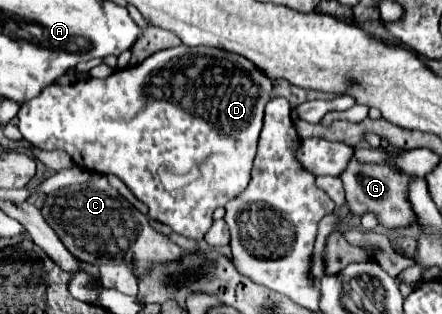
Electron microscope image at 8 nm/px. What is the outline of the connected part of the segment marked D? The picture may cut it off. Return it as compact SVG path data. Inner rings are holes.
M185 45L179 47L171 47L165 51L157 51L153 53L153 57L147 57L145 61L141 61L141 65L133 65L127 69L119 69L113 75L109 75L107 79L93 79L89 77L85 79L77 79L71 85L49 85L49 89L43 89L37 97L33 97L33 101L25 101L17 113L19 119L19 131L23 135L25 141L29 141L33 147L43 149L43 151L53 151L53 149L63 149L65 153L69 153L69 157L73 159L75 165L95 171L95 173L103 173L103 175L117 175L121 181L125 181L125 185L131 189L133 195L139 197L139 201L143 201L149 207L149 217L155 221L161 221L163 225L169 225L173 231L181 233L183 237L201 241L205 237L205 233L209 231L209 227L213 225L213 211L217 207L223 207L229 199L237 197L247 185L249 185L249 175L251 175L251 167L253 167L253 159L255 159L255 151L257 151L257 137L261 131L261 123L263 123L263 107L265 103L271 99L271 81L267 77L263 77L263 73L257 71L257 67L251 61L245 61L245 57L241 55L233 55L221 49L213 49L213 47L197 47L197 49L189 49Z

